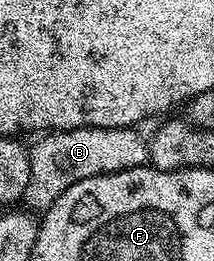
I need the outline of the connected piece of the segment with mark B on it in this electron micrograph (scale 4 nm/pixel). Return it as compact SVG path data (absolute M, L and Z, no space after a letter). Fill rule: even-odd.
M77 128L63 132L45 133L29 149L28 186L24 190L21 203L31 213L42 214L76 182L84 178L112 174L120 170L141 168L150 159L147 137L133 128Z

